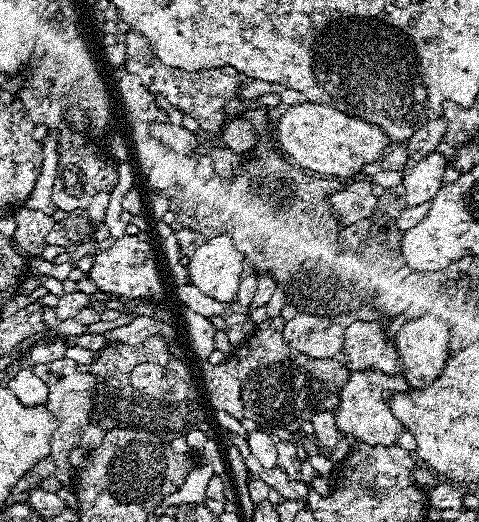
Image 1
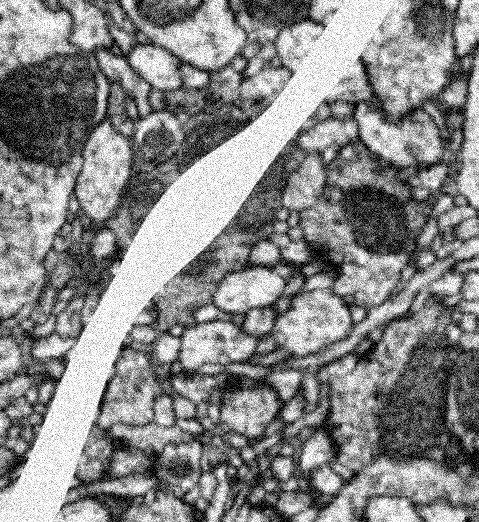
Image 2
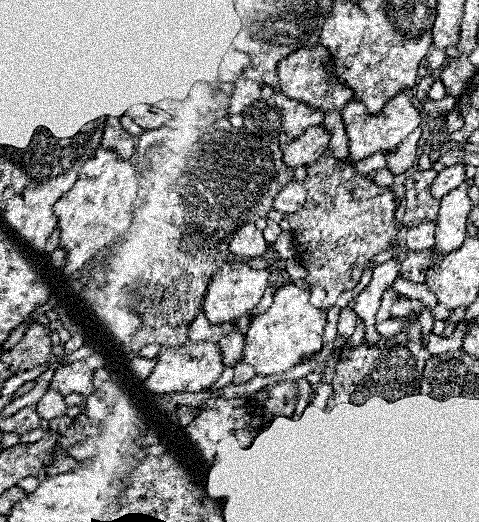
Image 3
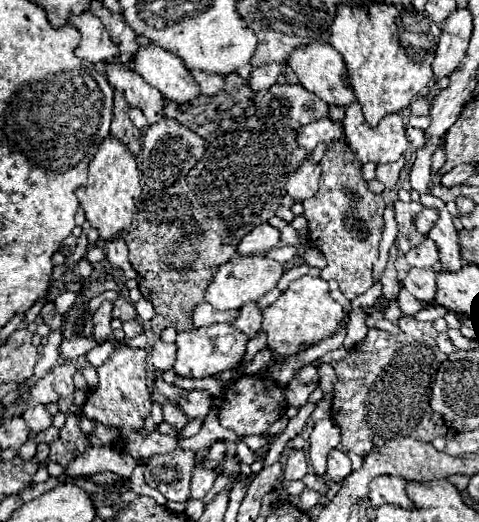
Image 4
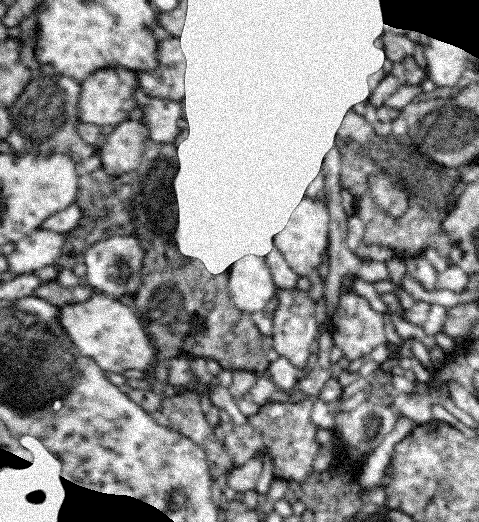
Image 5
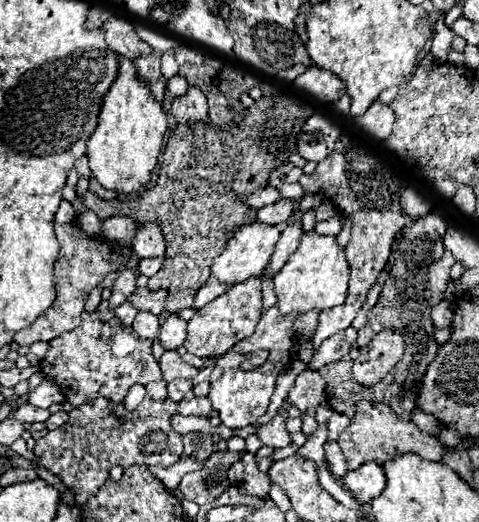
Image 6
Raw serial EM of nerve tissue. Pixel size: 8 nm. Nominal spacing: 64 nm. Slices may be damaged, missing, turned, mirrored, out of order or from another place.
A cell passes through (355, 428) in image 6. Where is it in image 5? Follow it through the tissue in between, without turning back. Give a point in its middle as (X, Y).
(471, 214)

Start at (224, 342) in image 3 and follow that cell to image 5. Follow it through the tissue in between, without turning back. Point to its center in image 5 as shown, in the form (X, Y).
(282, 275)

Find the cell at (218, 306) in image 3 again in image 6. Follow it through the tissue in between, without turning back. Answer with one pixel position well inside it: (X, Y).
(250, 250)

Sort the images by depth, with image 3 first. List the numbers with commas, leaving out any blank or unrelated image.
3, 4, 2, 5, 1, 6

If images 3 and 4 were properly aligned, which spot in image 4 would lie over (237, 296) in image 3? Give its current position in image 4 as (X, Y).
(247, 288)

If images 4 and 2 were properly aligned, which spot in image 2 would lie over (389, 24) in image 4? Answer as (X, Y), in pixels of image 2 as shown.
(403, 18)

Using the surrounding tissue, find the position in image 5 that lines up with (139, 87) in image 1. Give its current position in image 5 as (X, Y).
(230, 446)

